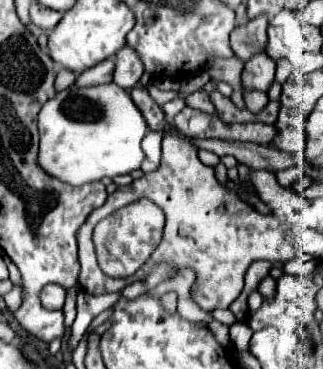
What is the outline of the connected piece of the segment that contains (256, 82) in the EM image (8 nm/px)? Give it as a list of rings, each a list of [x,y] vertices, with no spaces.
[[[258,52],[254,54],[242,70],[242,86],[244,88],[254,88],[254,90],[268,90],[270,84],[274,82],[274,68],[276,62],[266,54]]]

